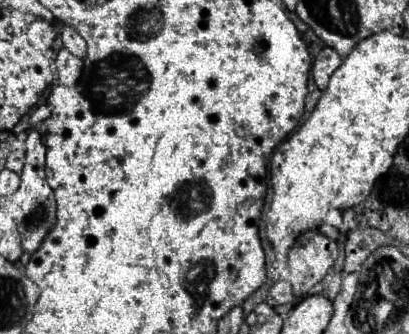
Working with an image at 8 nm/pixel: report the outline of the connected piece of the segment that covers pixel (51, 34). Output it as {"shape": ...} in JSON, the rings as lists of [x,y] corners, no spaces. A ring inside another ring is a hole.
{"shape":[[[35,18],[35,20],[29,24],[27,36],[29,36],[29,42],[31,42],[37,50],[47,50],[47,48],[51,48],[51,46],[57,42],[59,32],[55,30],[53,22],[43,20],[43,18]]]}

